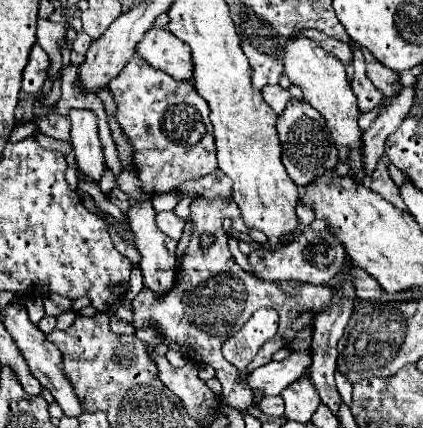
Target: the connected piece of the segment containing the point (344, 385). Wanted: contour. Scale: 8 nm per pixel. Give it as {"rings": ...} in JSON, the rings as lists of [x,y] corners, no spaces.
{"rings":[[[335,372],[335,382],[337,382],[337,390],[341,394],[341,400],[345,404],[351,404],[351,390],[353,390],[351,382],[341,372]]]}

